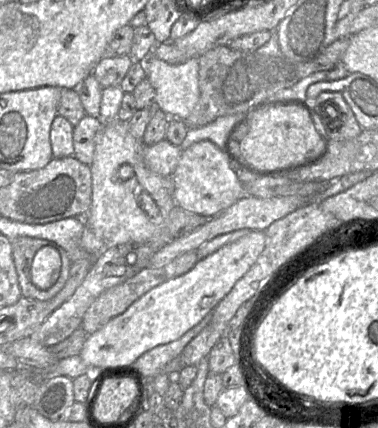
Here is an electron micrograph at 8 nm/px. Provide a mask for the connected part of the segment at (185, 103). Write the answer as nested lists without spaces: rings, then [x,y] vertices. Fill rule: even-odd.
[[[149,55],[143,62],[146,79],[155,90],[155,107],[166,113],[171,119],[186,120],[199,101],[199,57],[192,57],[180,64],[168,64]]]

